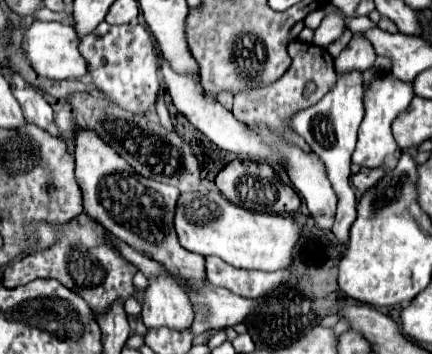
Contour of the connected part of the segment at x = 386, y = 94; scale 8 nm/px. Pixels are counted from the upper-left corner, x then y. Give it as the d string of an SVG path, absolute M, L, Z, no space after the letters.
M378 71L376 77L372 79L372 83L368 85L366 93L364 93L364 119L360 123L360 129L358 129L358 145L356 145L356 151L352 155L352 163L360 165L360 167L380 167L386 159L388 153L394 153L398 149L396 141L394 141L394 135L392 135L392 121L394 117L404 111L412 97L414 97L414 89L412 89L412 83L404 83L400 79L394 79L392 73L388 71Z

